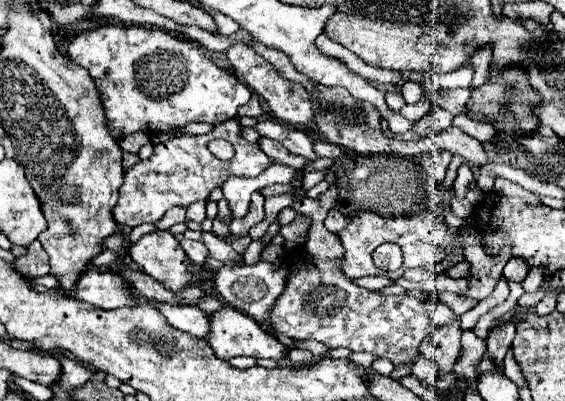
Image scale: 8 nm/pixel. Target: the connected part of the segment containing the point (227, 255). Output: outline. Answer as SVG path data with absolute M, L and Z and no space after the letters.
M212 231L202 232L203 243L209 249L211 258L223 261L233 262L236 266L240 266L242 262L242 255L235 252L229 244L217 237Z

